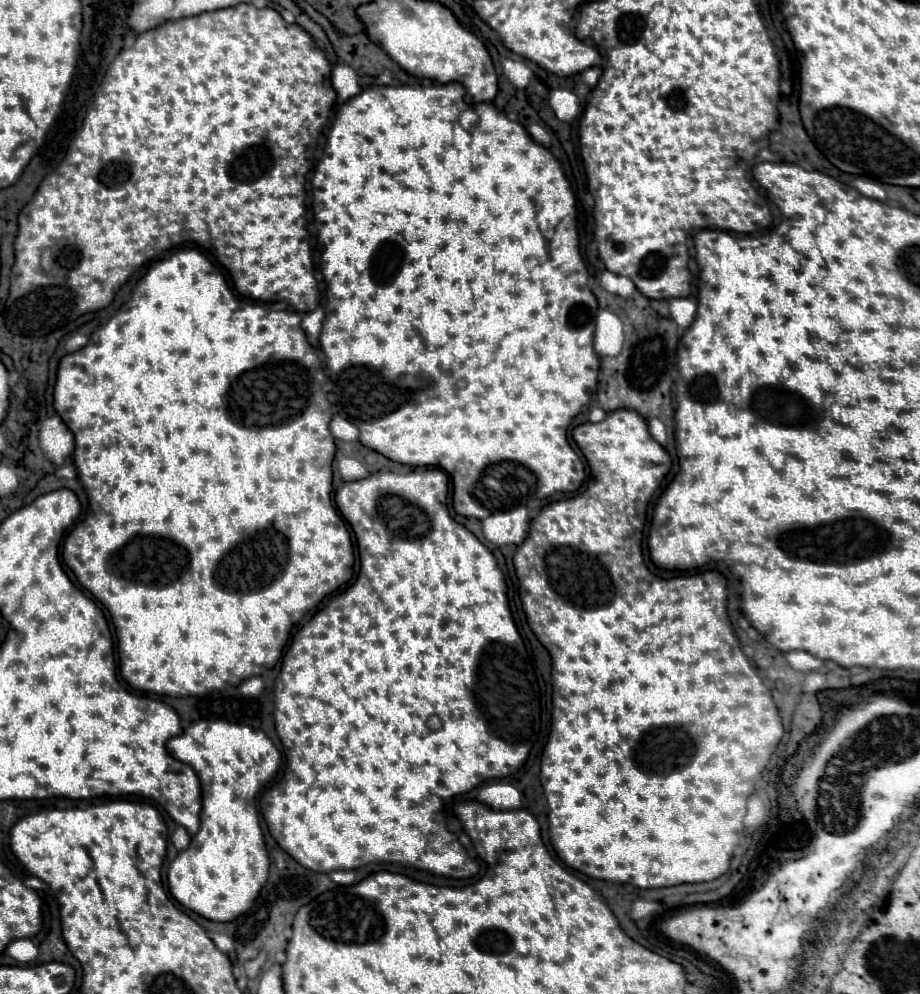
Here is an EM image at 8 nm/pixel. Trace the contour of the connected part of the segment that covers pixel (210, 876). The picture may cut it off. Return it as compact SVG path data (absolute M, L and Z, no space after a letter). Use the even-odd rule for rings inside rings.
M225 720L193 722L183 734L167 742L167 750L173 758L193 766L193 770L201 780L201 790L203 790L201 828L191 838L189 848L179 852L179 856L171 862L167 870L169 892L179 904L209 920L231 922L239 918L241 912L247 912L251 908L251 904L259 896L259 890L263 888L269 876L269 856L259 826L255 798L259 790L277 774L281 764L281 754L261 730L253 730L243 724L231 724Z

